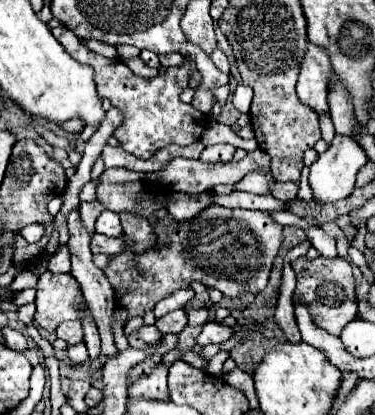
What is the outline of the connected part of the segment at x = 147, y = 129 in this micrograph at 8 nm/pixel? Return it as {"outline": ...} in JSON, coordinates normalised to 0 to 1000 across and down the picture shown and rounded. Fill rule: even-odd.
{"outline":[[[152,63],[136,72],[141,87],[173,111],[173,120],[216,154],[237,154],[253,164],[253,198],[269,236],[291,236],[301,255],[317,265],[328,260],[333,289],[328,299],[307,313],[307,333],[317,337],[323,357],[339,361],[344,371],[392,386],[408,376],[413,361],[451,352],[451,347],[477,347],[477,352],[504,352],[520,337],[536,333],[547,304],[552,304],[552,280],[531,265],[520,265],[509,251],[493,251],[477,241],[477,227],[488,212],[499,212],[504,173],[520,164],[509,145],[499,145],[483,164],[445,164],[440,173],[419,178],[403,193],[387,193],[365,178],[355,178],[339,154],[323,140],[280,140],[253,125],[243,125],[195,77],[184,77],[168,63]]]}

